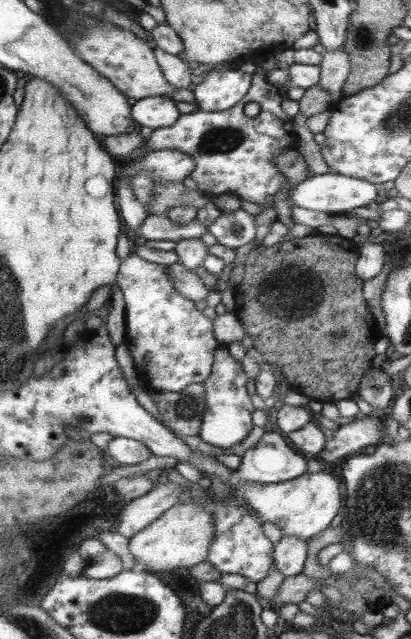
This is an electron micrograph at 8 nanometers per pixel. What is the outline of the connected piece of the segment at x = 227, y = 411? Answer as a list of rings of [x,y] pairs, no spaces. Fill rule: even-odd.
[[[219,343],[213,355],[210,376],[203,382],[203,391],[206,395],[206,410],[202,416],[198,436],[204,443],[226,449],[240,443],[248,435],[253,425],[250,415],[254,411],[251,399],[246,392],[246,373],[227,350],[227,344]]]

